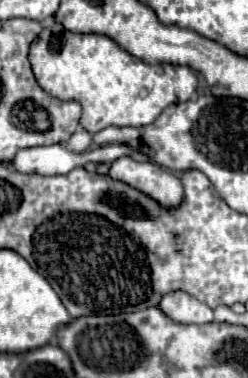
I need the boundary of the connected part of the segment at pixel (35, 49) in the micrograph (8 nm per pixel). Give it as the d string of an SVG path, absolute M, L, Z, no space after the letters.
M54 23L50 27L44 27L38 39L30 47L30 63L36 75L36 81L40 87L58 97L58 99L74 99L82 105L82 119L80 125L88 133L98 133L104 127L140 127L152 123L168 105L174 103L184 103L188 101L198 85L196 73L190 67L184 65L172 65L172 63L144 63L124 51L114 39L106 35L82 35L82 33L72 33L66 31L60 23Z

